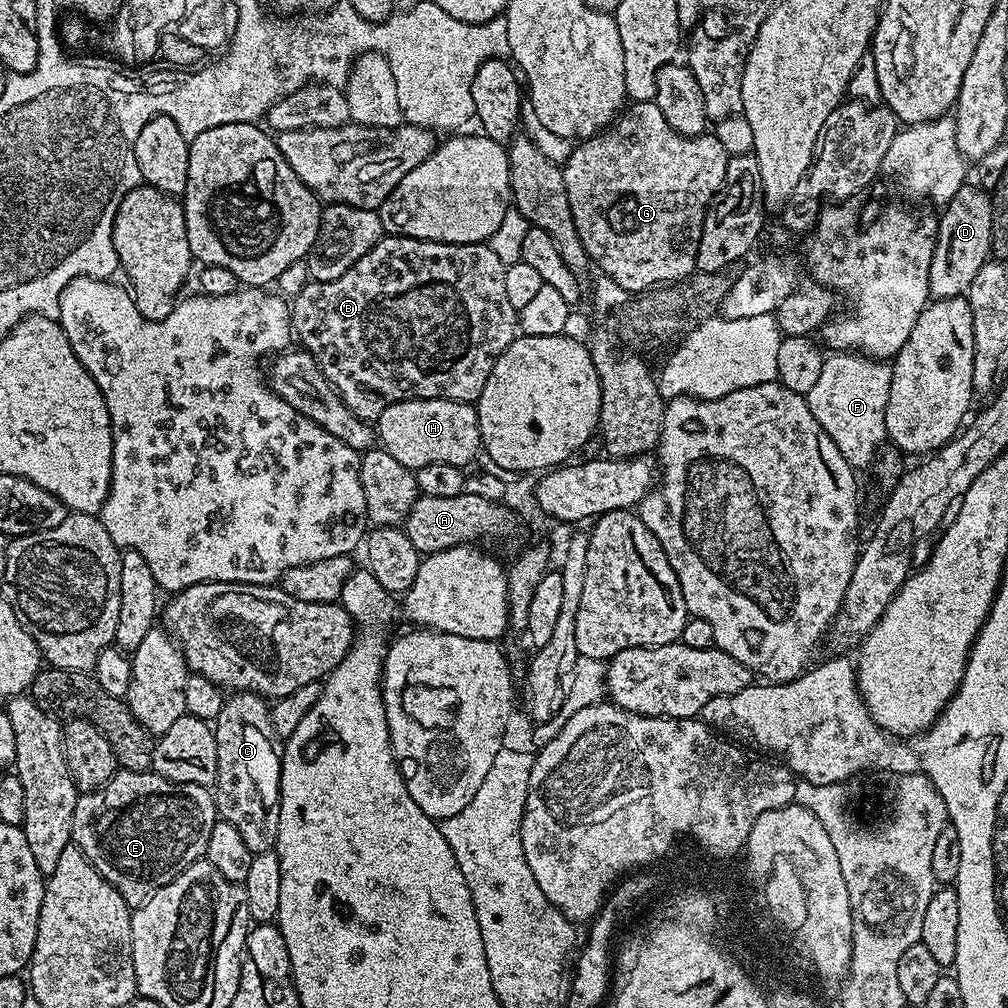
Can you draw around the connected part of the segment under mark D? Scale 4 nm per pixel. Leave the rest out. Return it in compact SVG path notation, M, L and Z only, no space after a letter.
M965 186L954 198L943 205L936 229L936 249L930 262L930 286L928 295L932 300L945 300L964 296L974 274L982 270L992 256L992 197L980 188Z

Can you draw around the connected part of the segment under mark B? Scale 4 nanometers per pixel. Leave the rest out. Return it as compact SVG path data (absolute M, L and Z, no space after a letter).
M385 235L378 241L342 278L334 278L334 282L317 284L309 282L297 296L291 297L292 331L295 339L300 340L299 347L309 352L318 362L322 374L336 388L337 394L346 402L346 406L360 420L374 422L394 402L403 400L457 400L463 404L472 404L482 394L482 386L486 386L486 378L490 378L490 370L494 370L494 362L512 345L518 335L518 309L510 306L506 298L506 265L499 260L494 250L487 243L479 244L443 244L437 240L415 240L409 236Z

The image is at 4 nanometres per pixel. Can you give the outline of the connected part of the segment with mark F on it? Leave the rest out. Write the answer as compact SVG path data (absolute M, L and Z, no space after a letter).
M836 352L829 355L822 366L822 375L814 390L806 393L810 406L810 414L818 418L818 426L830 434L834 446L842 450L842 458L850 462L854 470L861 470L881 451L880 443L885 443L888 431L886 430L886 402L890 398L890 378L892 377L891 363L883 360L874 360L870 356L862 356L858 352Z

